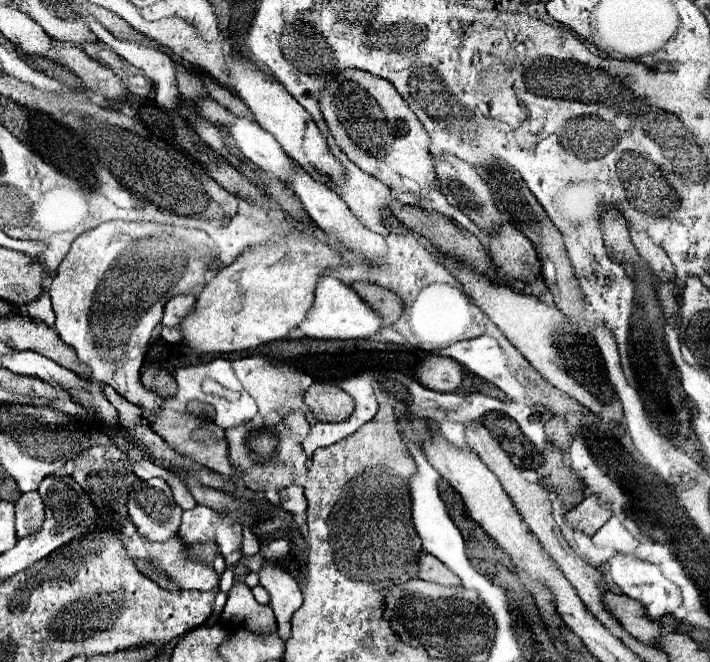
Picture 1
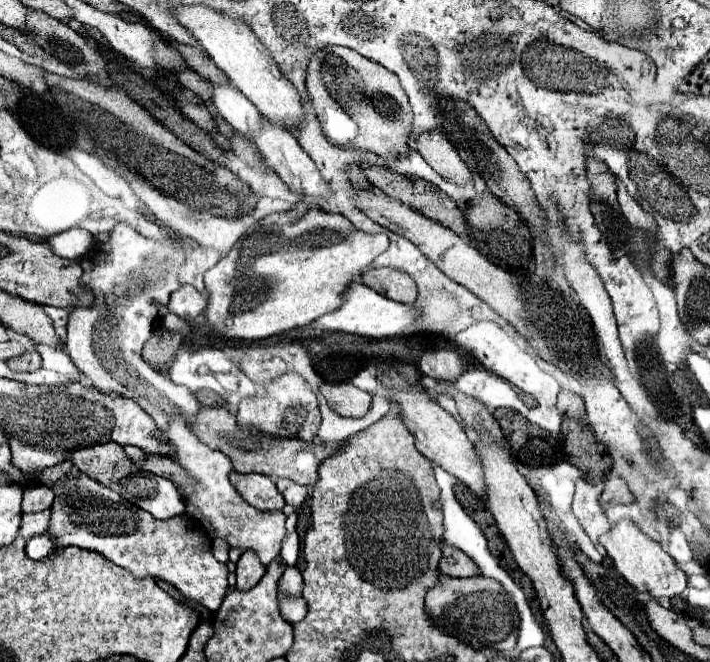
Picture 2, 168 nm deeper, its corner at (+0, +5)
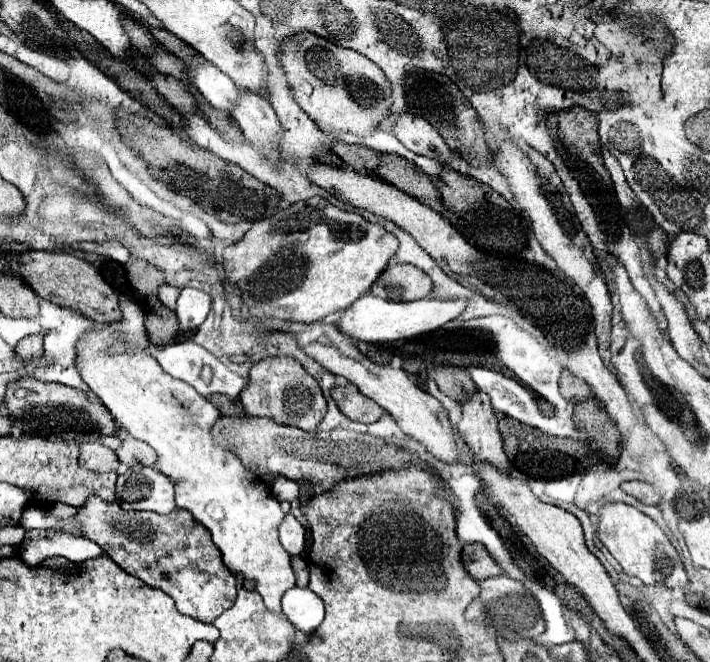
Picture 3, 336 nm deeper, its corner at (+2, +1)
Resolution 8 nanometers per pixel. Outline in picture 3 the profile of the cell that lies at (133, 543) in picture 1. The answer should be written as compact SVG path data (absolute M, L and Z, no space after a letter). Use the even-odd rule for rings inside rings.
M92 497L80 507L76 519L80 519L80 525L84 527L84 537L98 543L124 571L174 597L184 615L202 623L212 623L224 609L234 605L236 577L222 563L222 553L214 545L210 531L196 519L192 523L190 511L180 507L168 515L124 511L116 501L104 503L102 499Z

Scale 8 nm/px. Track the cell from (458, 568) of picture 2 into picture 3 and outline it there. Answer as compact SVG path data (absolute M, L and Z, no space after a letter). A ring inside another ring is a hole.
M470 543L464 547L462 551L464 555L464 563L468 567L468 573L472 577L476 577L478 581L482 579L488 579L488 577L494 577L494 575L502 575L502 569L500 565L494 561L494 557L486 551L484 545L480 543Z

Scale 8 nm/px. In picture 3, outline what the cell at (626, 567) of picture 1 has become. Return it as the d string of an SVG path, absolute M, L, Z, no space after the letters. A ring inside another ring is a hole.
M612 501L600 509L598 521L600 521L598 539L618 559L626 575L640 579L644 585L664 585L664 587L688 585L688 577L678 557L678 551L674 549L670 537L662 531L662 527L654 519L650 519L632 505Z

